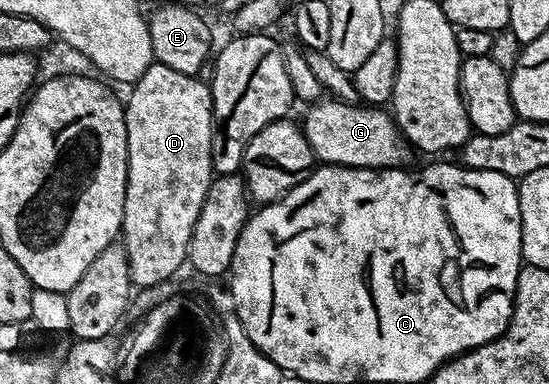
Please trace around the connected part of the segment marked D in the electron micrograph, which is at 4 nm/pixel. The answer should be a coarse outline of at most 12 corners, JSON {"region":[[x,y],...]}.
{"region":[[152,62],[131,84],[122,242],[167,283],[212,184],[212,89]]}

